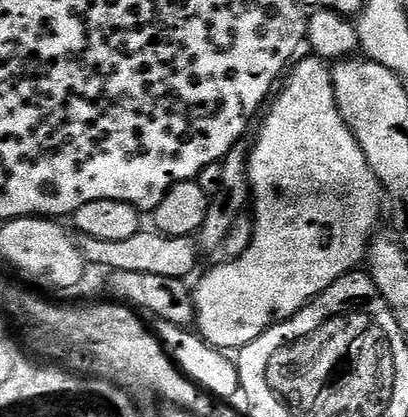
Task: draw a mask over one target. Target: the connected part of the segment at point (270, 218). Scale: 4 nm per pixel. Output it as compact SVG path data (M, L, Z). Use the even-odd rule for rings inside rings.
M314 56L306 57L300 57L290 67L289 73L282 83L282 86L284 85L283 91L281 91L281 86L278 93L274 95L274 98L276 97L275 103L273 103L273 98L273 101L270 103L270 106L272 105L271 111L268 112L267 119L264 120L263 127L260 128L259 135L255 138L255 146L253 142L249 150L247 167L249 168L249 180L251 181L251 189L253 191L253 217L255 219L253 240L249 244L247 251L240 258L223 260L220 266L213 267L199 283L194 283L193 286L195 322L197 323L198 333L210 346L214 346L216 350L224 352L238 352L242 350L245 344L257 340L257 336L264 334L276 322L284 322L286 318L293 317L302 306L306 306L308 302L312 302L314 298L317 298L321 292L325 292L325 288L332 286L338 278L358 271L364 265L368 249L376 237L377 231L375 229L379 226L379 217L382 214L384 217L385 214L385 191L383 184L373 172L369 160L365 160L365 152L361 152L361 144L357 144L353 132L345 124L345 120L337 108L337 100L333 92L333 84L331 83L331 66L324 59Z

